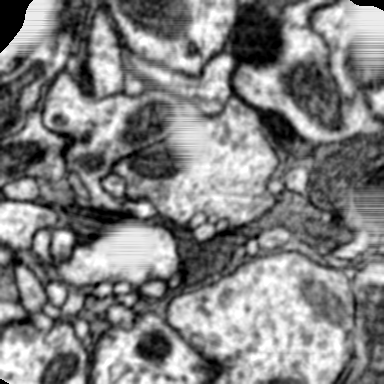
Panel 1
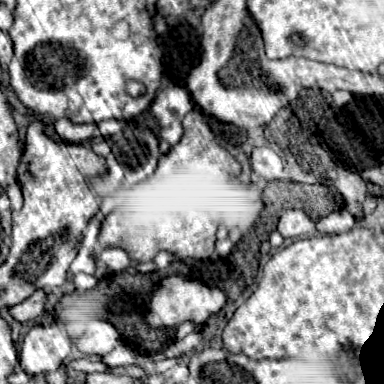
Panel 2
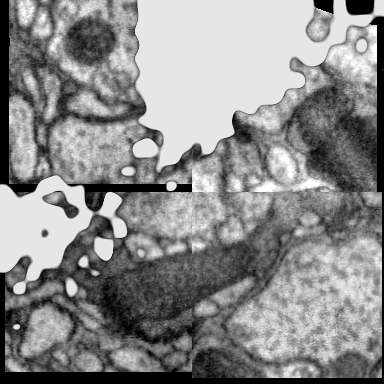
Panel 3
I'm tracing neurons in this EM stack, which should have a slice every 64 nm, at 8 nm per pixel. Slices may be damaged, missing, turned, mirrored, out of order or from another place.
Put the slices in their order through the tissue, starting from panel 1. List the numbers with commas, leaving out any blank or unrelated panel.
1, 2, 3

